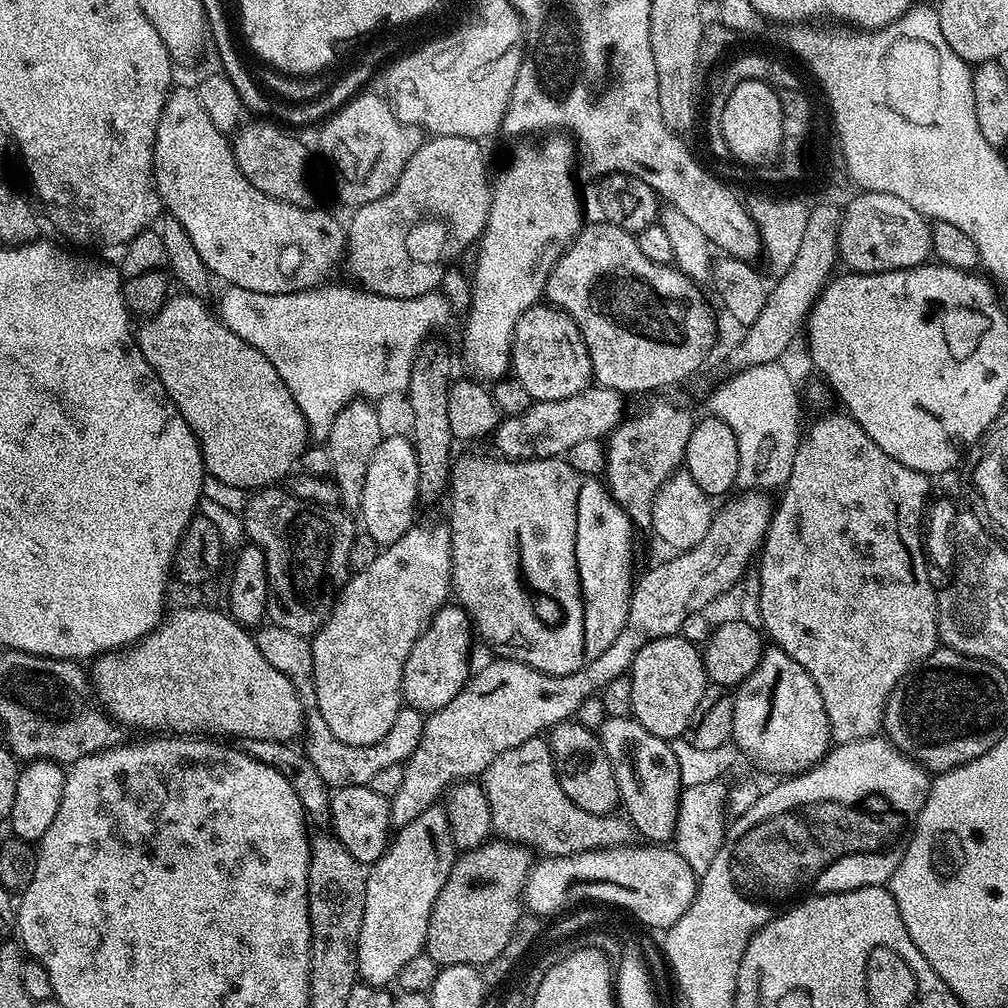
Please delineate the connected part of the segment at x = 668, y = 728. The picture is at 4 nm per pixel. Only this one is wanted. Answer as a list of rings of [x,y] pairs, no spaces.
[[[682,634],[658,638],[654,642],[644,644],[642,650],[638,650],[630,675],[632,677],[632,716],[635,720],[643,728],[650,730],[650,734],[663,740],[672,742],[675,741],[675,736],[683,737],[688,731],[690,714],[694,714],[694,709],[697,708],[698,701],[702,699],[702,694],[710,687],[701,649]]]

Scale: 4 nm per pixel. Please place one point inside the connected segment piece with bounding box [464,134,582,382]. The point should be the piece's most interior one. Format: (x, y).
(535, 212)

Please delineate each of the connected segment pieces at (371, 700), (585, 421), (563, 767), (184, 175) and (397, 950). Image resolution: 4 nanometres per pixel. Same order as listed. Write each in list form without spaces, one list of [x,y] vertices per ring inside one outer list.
[[[441,522],[441,524],[420,523],[413,523],[411,530],[406,534],[402,534],[402,538],[398,538],[398,542],[387,545],[381,551],[380,556],[374,558],[374,562],[370,562],[370,566],[366,566],[366,570],[361,572],[353,571],[349,575],[348,582],[342,589],[342,595],[332,605],[332,612],[328,616],[327,622],[316,631],[315,636],[311,637],[310,640],[312,657],[314,658],[315,708],[322,714],[326,726],[330,726],[330,734],[334,734],[334,738],[338,738],[350,746],[370,746],[374,742],[381,740],[387,732],[391,732],[394,726],[394,718],[398,718],[402,707],[406,658],[410,654],[414,642],[420,637],[420,633],[423,632],[424,627],[432,621],[432,616],[435,612],[445,607],[450,600],[450,593],[452,592],[452,533],[449,525],[444,522]]]
[[[593,386],[582,394],[574,394],[574,398],[534,402],[521,416],[501,419],[494,433],[499,455],[509,460],[563,457],[577,442],[606,438],[614,431],[626,416],[624,400],[625,397],[612,388]]]
[[[565,722],[557,724],[555,728],[551,729],[547,741],[554,758],[558,782],[562,786],[562,790],[566,790],[566,798],[570,798],[570,802],[574,802],[574,806],[578,806],[590,814],[606,816],[615,813],[620,804],[618,782],[614,782],[614,770],[610,770],[610,762],[602,750],[599,735],[593,729],[583,728],[581,724]]]
[[[177,87],[169,95],[164,103],[164,110],[160,115],[158,130],[156,131],[156,145],[154,146],[154,158],[152,159],[152,171],[154,173],[154,191],[167,215],[176,219],[182,224],[190,236],[190,241],[194,244],[198,255],[202,258],[208,271],[218,281],[225,280],[225,285],[241,288],[242,290],[254,290],[254,294],[290,294],[291,292],[307,292],[309,288],[318,288],[325,283],[324,280],[338,265],[346,255],[346,228],[343,223],[339,224],[328,212],[323,212],[318,206],[303,208],[302,206],[291,205],[290,202],[278,201],[270,197],[269,194],[262,193],[257,187],[252,186],[247,180],[246,174],[240,169],[240,162],[233,145],[228,145],[229,137],[210,122],[210,114],[206,114],[206,106],[202,106],[199,95],[188,88]]]
[[[433,806],[399,829],[391,837],[384,857],[367,869],[365,910],[357,942],[357,970],[363,983],[391,985],[402,966],[425,951],[430,914],[457,855],[447,811]]]

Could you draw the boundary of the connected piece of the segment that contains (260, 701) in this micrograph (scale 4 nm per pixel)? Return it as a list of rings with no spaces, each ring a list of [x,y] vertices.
[[[180,608],[177,612],[169,611],[160,624],[150,634],[146,634],[135,644],[114,652],[106,652],[95,657],[90,668],[90,679],[96,693],[96,699],[105,712],[116,721],[117,725],[128,728],[141,728],[144,734],[216,734],[225,732],[228,736],[240,736],[245,740],[282,740],[295,741],[295,736],[305,731],[306,709],[298,698],[290,678],[282,670],[274,670],[266,658],[262,658],[262,650],[258,650],[255,635],[239,621],[232,618],[227,611],[215,612],[212,608]]]

